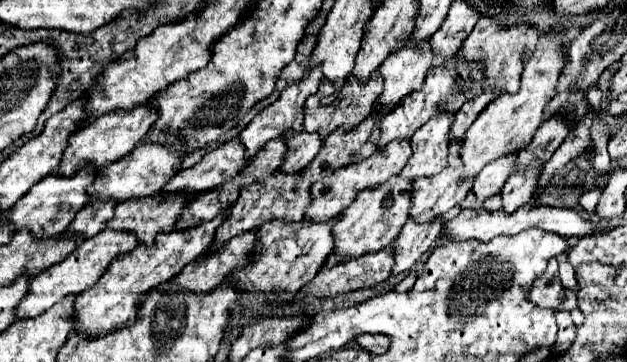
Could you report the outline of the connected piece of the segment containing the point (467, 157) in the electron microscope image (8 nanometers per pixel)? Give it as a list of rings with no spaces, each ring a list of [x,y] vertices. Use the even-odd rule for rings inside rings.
[[[549,32],[539,36],[537,48],[529,60],[525,60],[525,70],[521,74],[521,88],[517,94],[501,94],[497,100],[493,100],[471,124],[463,138],[461,146],[461,162],[465,166],[463,178],[473,178],[477,176],[483,166],[489,162],[523,150],[531,138],[533,132],[541,126],[543,122],[543,108],[547,102],[557,94],[555,86],[561,76],[561,70],[567,64],[567,56],[561,48],[561,34],[559,32]]]

